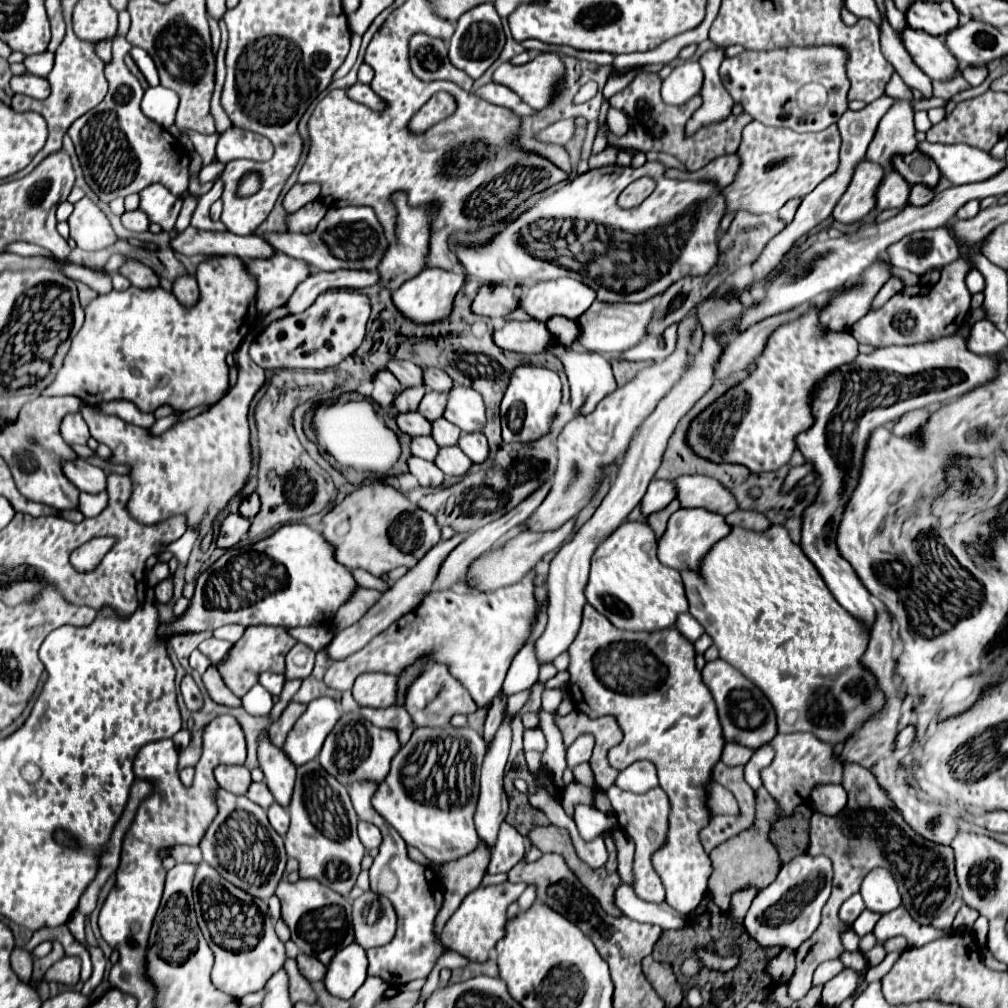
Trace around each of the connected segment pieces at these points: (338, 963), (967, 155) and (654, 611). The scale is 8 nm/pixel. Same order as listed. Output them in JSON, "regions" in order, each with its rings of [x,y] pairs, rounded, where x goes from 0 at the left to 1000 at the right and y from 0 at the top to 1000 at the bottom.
{"regions":[[[[348,936],[330,949],[330,955],[326,955],[322,979],[328,987],[336,991],[348,991],[352,983],[360,977],[362,969],[364,969],[362,941],[354,936]]],[[[914,140],[910,148],[918,154],[922,154],[932,170],[945,182],[945,184],[955,184],[955,182],[965,182],[973,178],[981,178],[981,174],[987,174],[997,166],[997,160],[985,158],[977,150],[969,150],[967,146],[961,144],[936,144],[936,142],[922,142]]],[[[630,517],[618,519],[616,527],[610,527],[588,549],[580,592],[594,608],[598,608],[612,624],[618,624],[618,626],[654,626],[654,624],[670,620],[672,612],[682,606],[682,594],[680,594],[674,566],[668,566],[654,559],[652,533],[648,531],[648,525],[640,519],[630,519]]]]}

